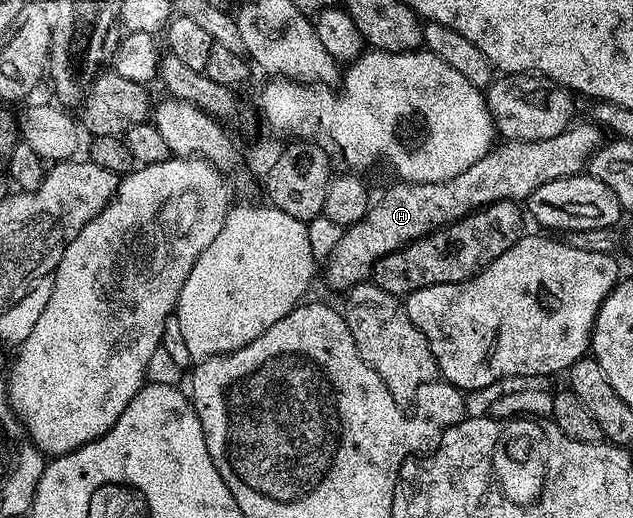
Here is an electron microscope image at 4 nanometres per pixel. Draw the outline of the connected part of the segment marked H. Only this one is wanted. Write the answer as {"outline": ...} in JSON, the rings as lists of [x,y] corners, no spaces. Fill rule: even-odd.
{"outline":[[[592,121],[574,122],[559,137],[547,137],[547,141],[501,141],[494,146],[492,151],[488,151],[475,165],[470,165],[468,169],[463,169],[463,173],[458,173],[447,181],[435,181],[434,183],[403,183],[394,182],[394,187],[389,187],[381,195],[381,200],[374,202],[365,214],[365,219],[355,225],[344,228],[339,243],[335,245],[327,259],[323,263],[323,275],[325,279],[340,293],[348,292],[350,287],[355,287],[366,282],[372,276],[373,266],[376,265],[384,255],[395,253],[401,247],[406,247],[408,243],[413,243],[416,239],[421,239],[424,235],[429,235],[438,227],[445,227],[448,223],[454,223],[456,219],[462,219],[465,215],[475,211],[480,211],[482,207],[497,203],[499,201],[528,200],[529,194],[539,185],[547,185],[547,181],[562,179],[568,175],[578,174],[582,167],[588,162],[590,155],[602,146],[602,128]]]}

